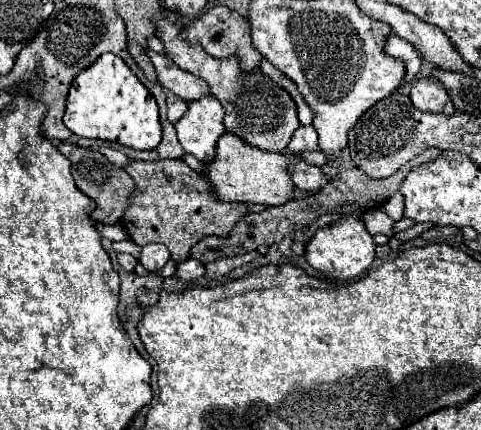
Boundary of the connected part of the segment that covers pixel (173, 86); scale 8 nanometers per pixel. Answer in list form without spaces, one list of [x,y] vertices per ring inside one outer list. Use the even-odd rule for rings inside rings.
[[[148,49],[148,55],[156,67],[158,73],[158,81],[170,89],[174,95],[190,101],[190,99],[202,99],[206,95],[210,95],[210,87],[202,83],[200,77],[176,67],[176,63],[172,63],[170,57],[154,53]]]

